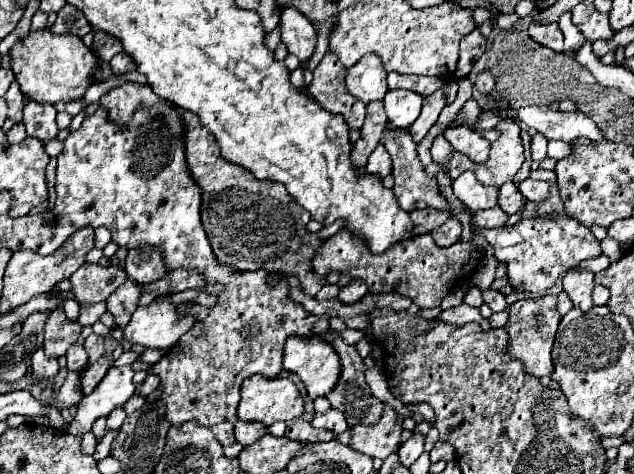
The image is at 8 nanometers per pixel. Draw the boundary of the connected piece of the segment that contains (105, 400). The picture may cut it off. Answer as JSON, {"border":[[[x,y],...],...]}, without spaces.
{"border":[[[112,366],[112,370],[108,370],[108,374],[102,378],[96,390],[84,396],[82,402],[78,404],[78,414],[68,426],[68,434],[82,436],[90,432],[96,418],[108,416],[116,406],[126,404],[126,400],[134,394],[132,376],[134,376],[132,366],[124,368]]]}

